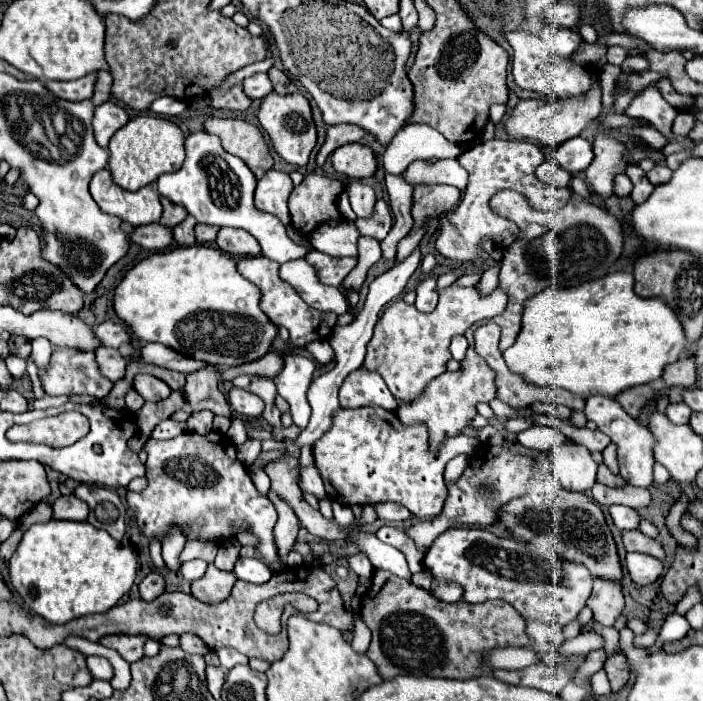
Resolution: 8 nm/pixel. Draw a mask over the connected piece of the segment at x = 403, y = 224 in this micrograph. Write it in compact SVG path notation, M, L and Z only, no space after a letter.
M386 174L386 190L388 190L388 196L390 196L390 208L392 208L392 214L394 214L396 222L394 222L388 238L382 240L380 246L382 246L382 258L384 260L394 260L398 240L408 236L408 232L414 226L414 220L412 220L412 214L410 214L414 188L412 188L412 184L408 184L404 180L404 176Z

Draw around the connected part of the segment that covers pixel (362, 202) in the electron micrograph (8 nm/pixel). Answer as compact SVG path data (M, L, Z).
M350 182L346 186L346 194L348 194L350 206L356 216L360 216L360 218L372 216L374 204L376 204L376 194L374 194L372 186L368 186L364 182Z

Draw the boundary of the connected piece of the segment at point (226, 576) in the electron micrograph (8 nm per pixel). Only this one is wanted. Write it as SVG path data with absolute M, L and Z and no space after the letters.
M210 564L204 578L192 582L192 596L204 604L218 604L230 596L236 580L234 572L224 572Z

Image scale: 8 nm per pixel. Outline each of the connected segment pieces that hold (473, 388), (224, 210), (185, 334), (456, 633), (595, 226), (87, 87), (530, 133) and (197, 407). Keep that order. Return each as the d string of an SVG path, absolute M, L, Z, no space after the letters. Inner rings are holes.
M470 326L464 332L464 336L468 340L468 352L466 352L466 358L462 360L462 370L460 372L444 372L442 376L434 378L416 400L412 400L408 404L400 404L396 410L398 418L404 424L426 422L432 448L438 448L438 444L446 436L460 434L460 430L466 428L470 424L470 420L474 418L478 402L490 402L496 398L496 384L494 384L496 374L492 372L492 368L488 368L486 362L482 362L480 356L476 356L472 334L474 334L474 326Z
M192 132L184 140L186 160L180 170L172 174L162 174L158 178L158 192L166 196L170 202L184 206L188 214L192 214L202 224L214 224L214 226L232 226L242 228L250 232L258 244L262 246L262 254L278 264L304 258L304 252L308 248L300 248L294 240L288 240L286 226L276 220L276 216L268 212L260 212L254 206L254 188L256 188L256 176L252 170L236 156L228 154L218 136L212 136L208 132Z
M178 246L138 262L114 292L116 316L140 342L158 342L180 354L222 368L254 362L264 356L278 334L278 326L260 308L260 288L248 282L236 268L236 260L210 246Z
M384 570L374 572L370 588L362 596L360 614L372 632L368 658L376 664L382 680L392 680L398 674L474 678L482 674L482 652L496 646L528 646L524 618L508 602L468 604L460 600L460 604L446 604L434 594L416 588L410 580L400 580Z
M502 190L492 198L492 208L514 220L522 234L504 250L500 270L500 288L508 294L508 306L500 316L494 318L494 322L502 328L500 342L504 352L514 344L520 332L522 306L530 296L542 292L544 288L572 288L608 274L608 268L622 254L622 228L610 212L578 196L574 196L558 212L538 212L528 206L522 194Z
M88 74L84 78L78 80L70 80L70 82L54 82L54 80L46 80L44 86L48 88L50 94L62 98L62 100L70 100L70 102L80 102L80 100L88 100L94 92L94 80L96 74Z
M600 82L594 84L590 92L584 94L584 100L580 96L576 98L562 98L560 102L544 102L544 100L520 100L518 106L512 110L512 114L504 120L504 130L508 138L512 140L534 140L548 148L558 148L570 138L576 138L590 120L598 118L602 106L600 106Z
M206 366L186 376L186 386L182 390L186 404L190 404L194 412L210 410L214 414L228 414L230 408L226 398L218 390L218 380L220 372L214 366L212 368Z

